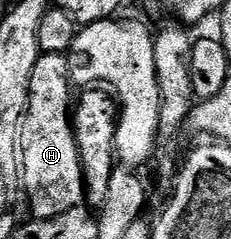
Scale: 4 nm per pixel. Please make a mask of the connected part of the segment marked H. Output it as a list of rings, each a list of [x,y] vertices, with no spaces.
[[[41,53],[40,59],[34,64],[34,72],[30,80],[30,92],[28,93],[28,112],[24,116],[24,121],[20,128],[20,164],[22,167],[22,190],[28,193],[28,206],[32,209],[31,217],[39,220],[41,218],[56,218],[60,214],[65,214],[67,210],[72,210],[85,201],[86,191],[84,188],[84,170],[80,166],[80,153],[76,147],[76,133],[72,130],[72,121],[70,111],[74,106],[74,94],[72,98],[73,83],[68,76],[68,60],[62,54]]]

